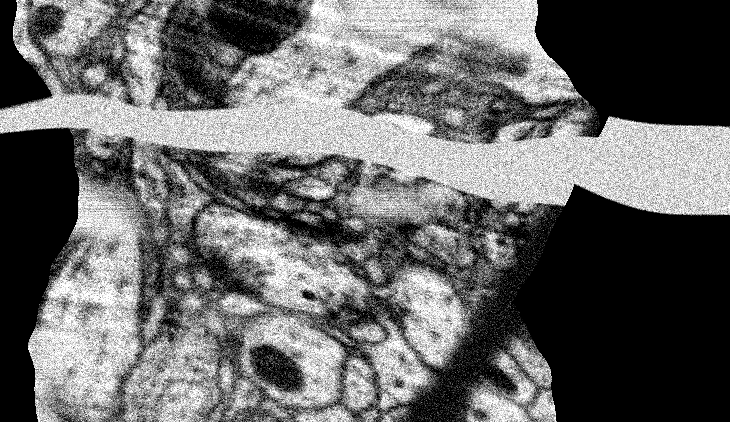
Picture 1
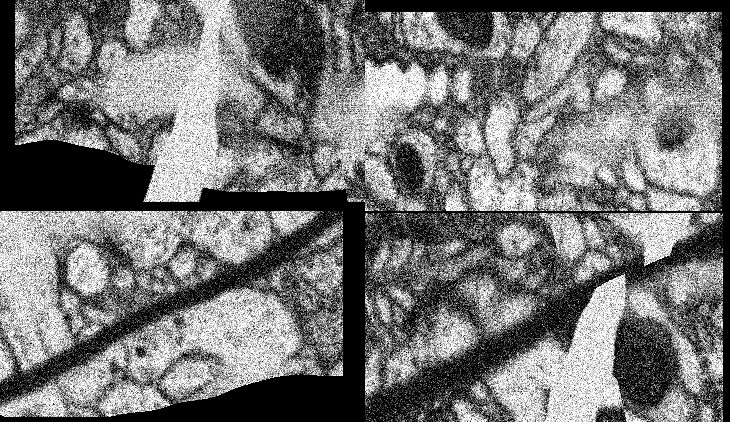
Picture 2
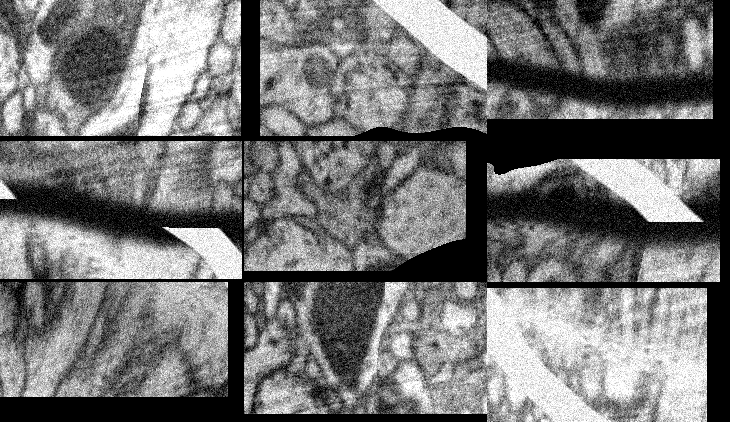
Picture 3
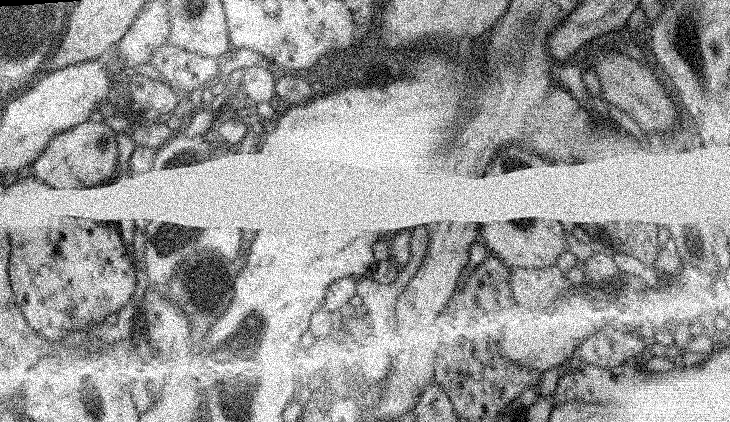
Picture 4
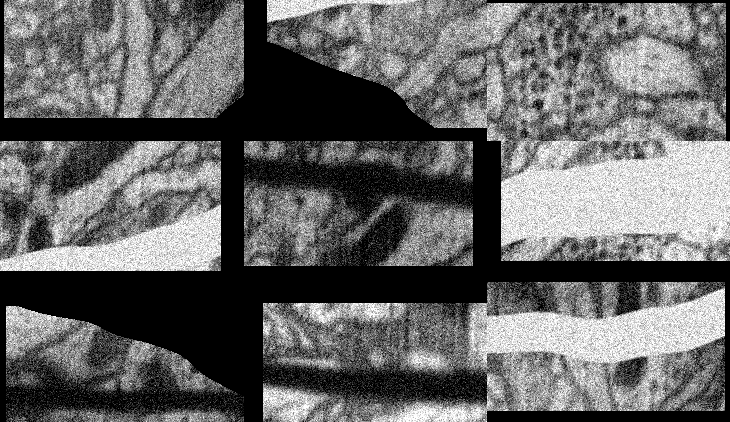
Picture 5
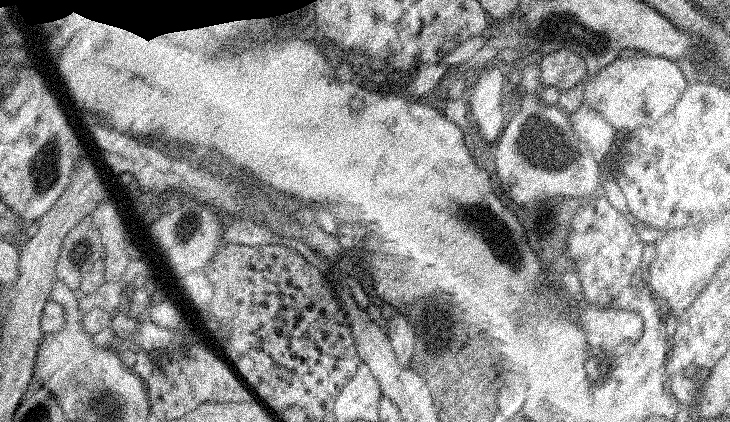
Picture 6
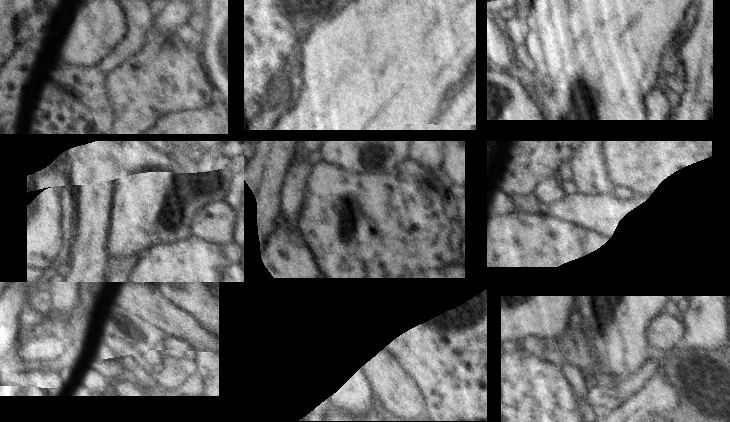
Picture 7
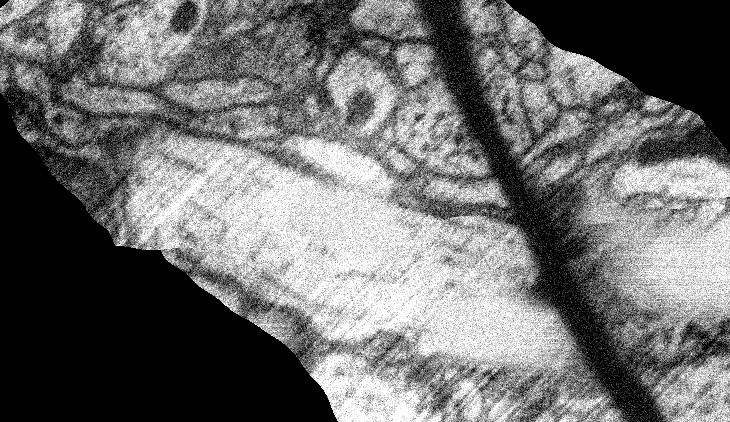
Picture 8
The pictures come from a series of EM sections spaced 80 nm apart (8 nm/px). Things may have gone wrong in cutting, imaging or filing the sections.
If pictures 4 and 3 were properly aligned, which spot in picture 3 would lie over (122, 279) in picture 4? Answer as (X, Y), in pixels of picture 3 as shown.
(10, 74)

